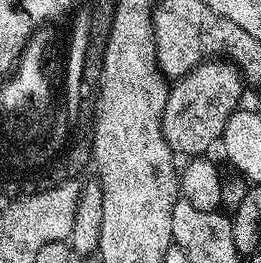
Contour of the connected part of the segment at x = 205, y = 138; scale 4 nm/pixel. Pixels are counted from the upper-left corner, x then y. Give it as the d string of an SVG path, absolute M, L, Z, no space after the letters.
M216 57L197 65L172 86L175 88L168 93L167 100L161 103L161 122L165 141L176 156L206 156L207 150L222 140L229 117L240 110L243 81L245 83L244 72L235 63Z

